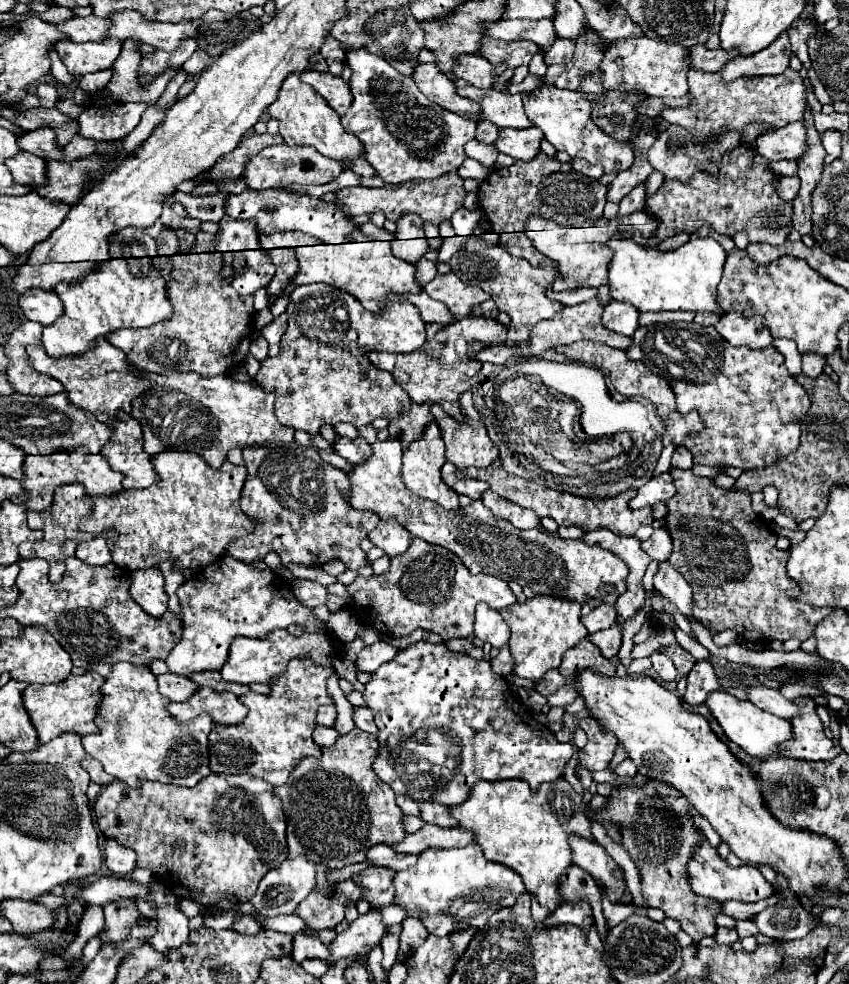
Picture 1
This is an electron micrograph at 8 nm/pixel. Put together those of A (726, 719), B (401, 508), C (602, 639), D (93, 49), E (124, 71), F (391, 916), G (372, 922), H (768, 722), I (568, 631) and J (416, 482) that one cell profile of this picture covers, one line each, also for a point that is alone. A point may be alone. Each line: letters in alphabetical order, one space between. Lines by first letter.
A H
B
C
D
E
F
G
I
J

